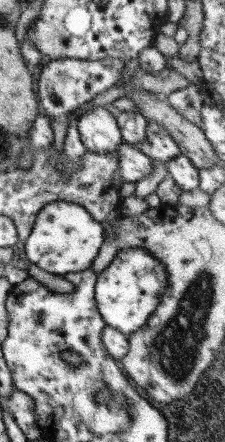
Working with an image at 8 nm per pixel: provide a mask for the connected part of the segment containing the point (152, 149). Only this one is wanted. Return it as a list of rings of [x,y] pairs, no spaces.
[[[149,124],[145,139],[136,144],[141,153],[152,161],[166,163],[174,156],[181,155],[180,147],[172,140],[172,135],[166,134],[160,126]]]

